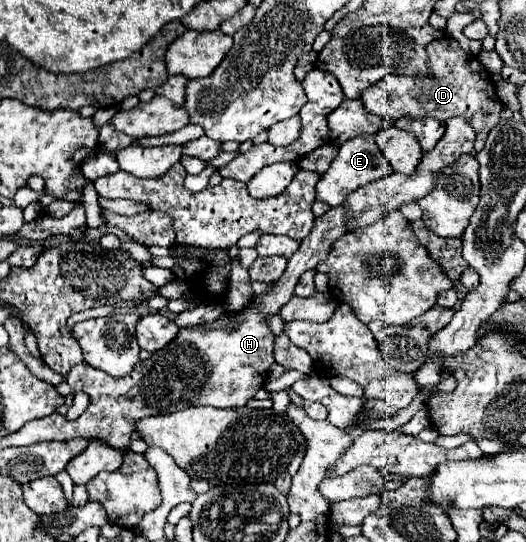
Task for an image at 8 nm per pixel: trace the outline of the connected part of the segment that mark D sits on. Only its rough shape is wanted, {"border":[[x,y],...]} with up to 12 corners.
{"border":[[453,37],[427,45],[429,77],[387,75],[361,95],[383,119],[463,117],[477,151],[503,103]]}

